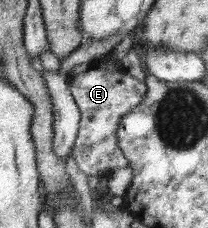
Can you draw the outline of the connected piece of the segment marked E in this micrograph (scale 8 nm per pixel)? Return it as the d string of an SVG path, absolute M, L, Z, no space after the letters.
M99 62L89 63L86 71L82 69L81 64L78 67L82 73L74 73L72 69L67 76L70 94L74 96L81 113L78 135L71 151L72 157L80 170L89 176L99 175L104 169L112 172L116 168L128 166L123 151L118 147L116 131L120 117L138 103L142 103L147 92L147 83L128 75L123 69L115 71L104 69Z

